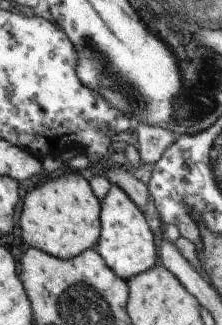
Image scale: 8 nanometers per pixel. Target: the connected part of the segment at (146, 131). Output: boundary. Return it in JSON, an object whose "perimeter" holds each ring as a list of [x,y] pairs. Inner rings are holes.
{"perimeter":[[[139,124],[137,130],[137,150],[142,164],[155,164],[163,152],[179,139],[174,132],[158,126]]]}

